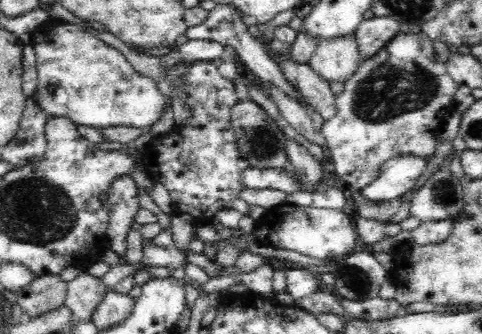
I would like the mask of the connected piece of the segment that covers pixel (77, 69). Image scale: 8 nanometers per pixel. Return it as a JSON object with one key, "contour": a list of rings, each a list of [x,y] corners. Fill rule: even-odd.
{"contour":[[[49,17],[43,26],[31,34],[38,69],[38,85],[33,97],[50,117],[67,117],[77,125],[100,130],[115,126],[149,128],[165,111],[167,92],[160,91],[151,77],[137,73],[121,51],[97,39],[89,29]]]}

